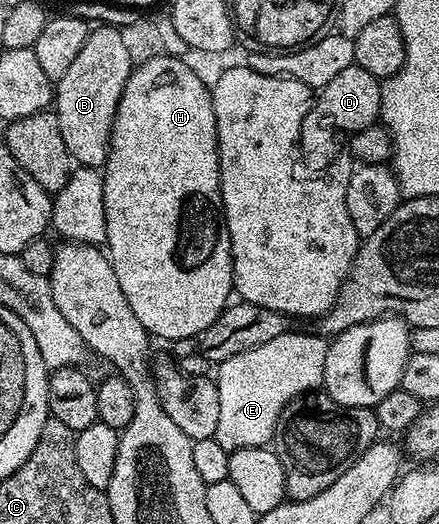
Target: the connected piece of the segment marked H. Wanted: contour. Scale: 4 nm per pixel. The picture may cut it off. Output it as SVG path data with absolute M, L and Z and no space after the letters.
M158 55L152 59L144 59L132 70L129 81L125 85L125 93L121 93L121 101L117 105L117 113L111 130L111 152L107 162L103 164L103 184L105 185L105 229L107 242L105 254L113 265L113 273L117 273L117 281L121 284L121 293L125 293L125 301L129 301L129 309L133 309L137 321L147 334L156 340L177 339L194 340L203 334L217 317L229 305L233 295L233 269L231 268L231 242L227 232L227 222L223 216L223 194L219 188L219 142L217 141L217 121L213 113L213 101L208 84L182 58L174 55Z

